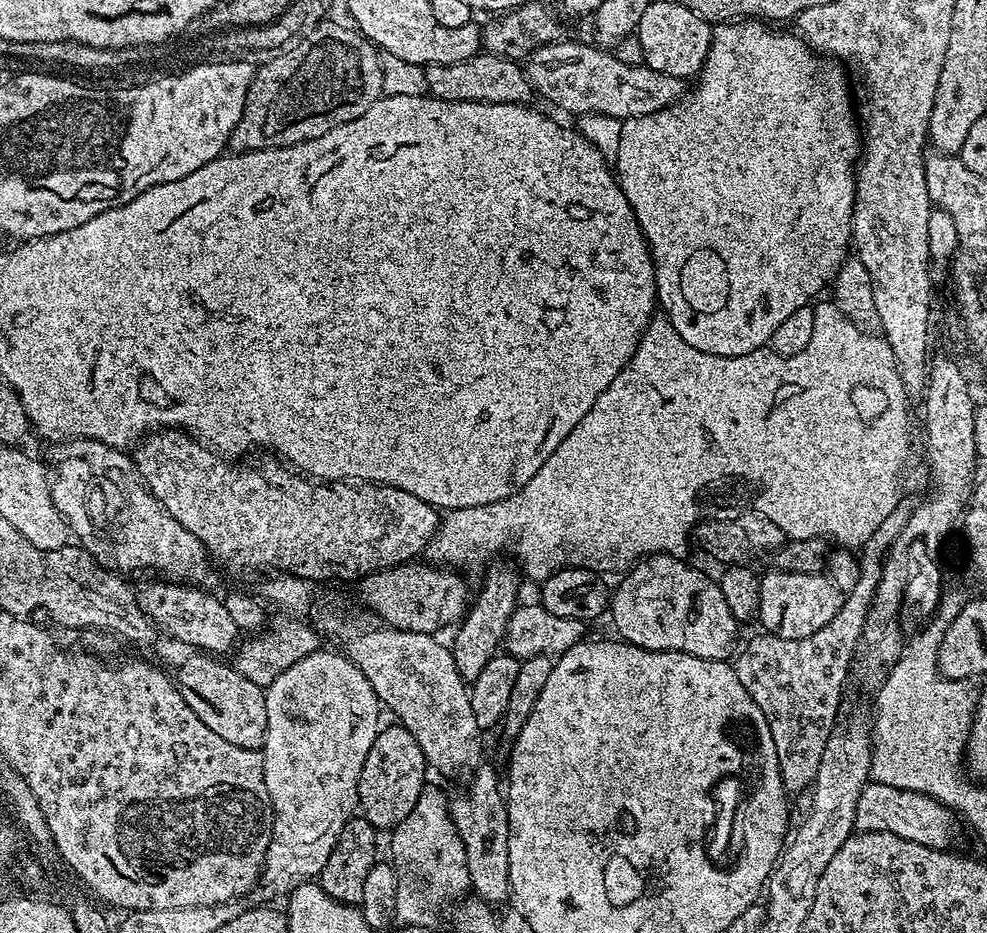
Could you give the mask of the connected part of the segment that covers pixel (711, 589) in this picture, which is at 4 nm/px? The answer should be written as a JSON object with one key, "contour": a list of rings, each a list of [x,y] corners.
{"contour":[[[657,554],[644,557],[621,580],[624,581],[614,588],[610,596],[610,617],[612,616],[612,624],[616,627],[615,635],[621,641],[655,652],[685,652],[703,660],[733,659],[738,648],[738,622],[734,614],[730,614],[730,606],[726,606],[726,598],[722,598],[722,590],[713,577],[711,580],[706,573],[699,572],[680,556]]]}

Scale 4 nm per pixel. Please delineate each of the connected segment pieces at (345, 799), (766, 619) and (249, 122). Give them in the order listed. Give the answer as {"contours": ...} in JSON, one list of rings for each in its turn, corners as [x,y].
{"contours":[[[[324,651],[311,652],[306,658],[294,662],[290,670],[282,670],[282,674],[264,689],[269,720],[262,751],[266,790],[272,803],[272,841],[254,892],[260,902],[275,901],[272,900],[275,896],[287,897],[298,885],[319,877],[346,822],[357,815],[362,762],[366,762],[366,754],[370,754],[370,746],[374,746],[374,738],[382,727],[382,705],[366,674],[339,651]]],[[[771,570],[764,572],[760,577],[760,589],[762,590],[762,602],[760,603],[760,614],[758,624],[763,631],[778,638],[806,638],[826,626],[834,614],[842,606],[845,597],[840,587],[834,581],[828,579],[827,575],[819,572],[782,572]]],[[[321,22],[309,27],[287,48],[287,55],[273,55],[261,68],[255,69],[242,118],[234,126],[230,141],[232,152],[253,152],[263,148],[289,148],[298,142],[322,138],[334,126],[342,126],[358,114],[366,114],[383,93],[381,53],[371,40],[361,36],[355,27]]]]}

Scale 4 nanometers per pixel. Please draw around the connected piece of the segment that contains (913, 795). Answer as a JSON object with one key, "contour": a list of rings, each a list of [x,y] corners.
{"contour":[[[870,782],[858,796],[856,832],[889,832],[922,846],[952,850],[957,847],[960,828],[962,821],[951,808],[921,792]]]}

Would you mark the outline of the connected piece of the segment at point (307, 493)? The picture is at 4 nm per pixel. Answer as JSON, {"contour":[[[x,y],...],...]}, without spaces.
{"contour":[[[164,430],[159,434],[149,435],[144,442],[145,444],[134,452],[134,461],[148,493],[179,524],[186,526],[186,530],[190,530],[190,534],[194,534],[194,538],[198,538],[198,542],[208,551],[209,557],[217,565],[225,564],[226,567],[233,568],[236,572],[268,572],[264,574],[297,576],[317,582],[329,582],[328,580],[353,580],[356,582],[375,572],[415,561],[419,557],[416,555],[419,552],[421,555],[427,549],[428,544],[432,541],[432,536],[436,533],[436,527],[440,524],[441,513],[431,504],[422,502],[422,498],[414,498],[414,494],[406,494],[406,490],[398,490],[394,486],[367,482],[313,482],[309,477],[297,474],[291,467],[285,466],[279,459],[276,459],[277,461],[268,460],[261,468],[247,468],[246,465],[240,464],[244,462],[229,462],[223,455],[217,454],[184,430]]]}

